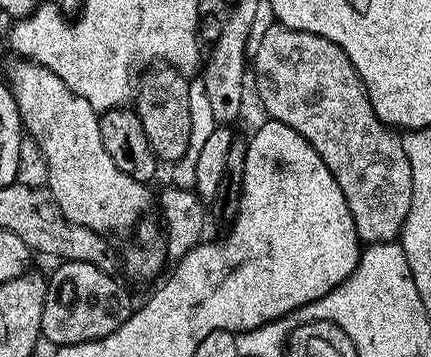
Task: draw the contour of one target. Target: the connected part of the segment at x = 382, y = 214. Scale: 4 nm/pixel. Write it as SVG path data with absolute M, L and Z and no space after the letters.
M272 26L264 29L259 44L253 47L257 87L270 118L301 133L301 137L313 145L321 161L325 161L329 173L333 173L333 181L337 181L341 193L345 193L345 205L349 205L349 213L353 213L360 244L396 242L402 236L413 197L413 177L402 138L377 117L357 69L353 69L353 61L349 61L333 41L308 31Z

